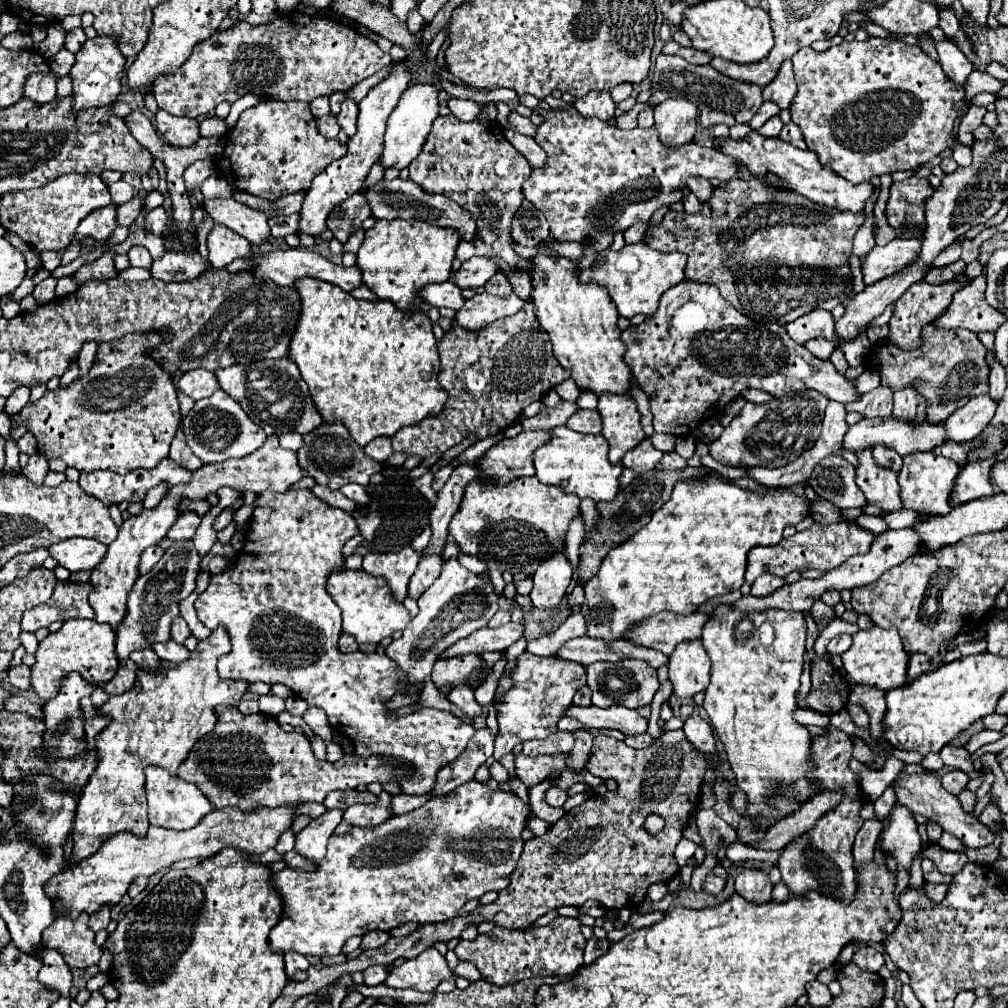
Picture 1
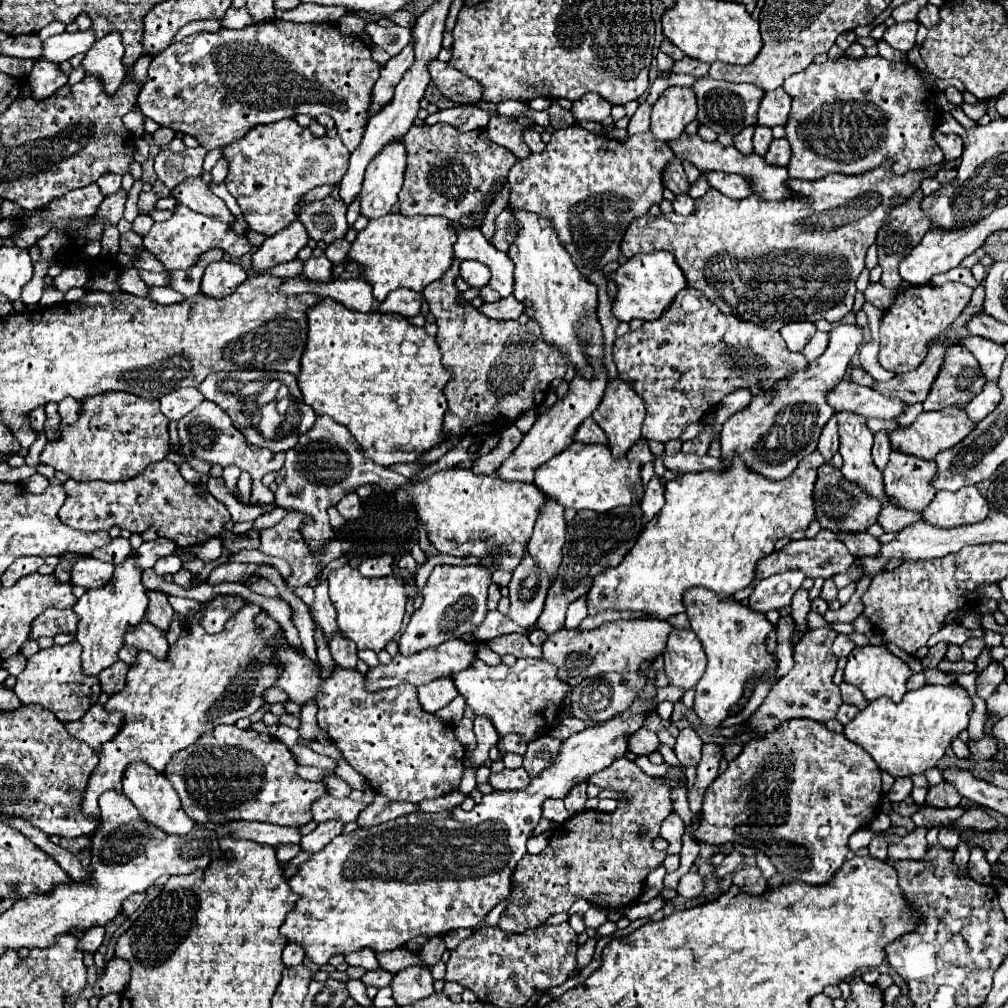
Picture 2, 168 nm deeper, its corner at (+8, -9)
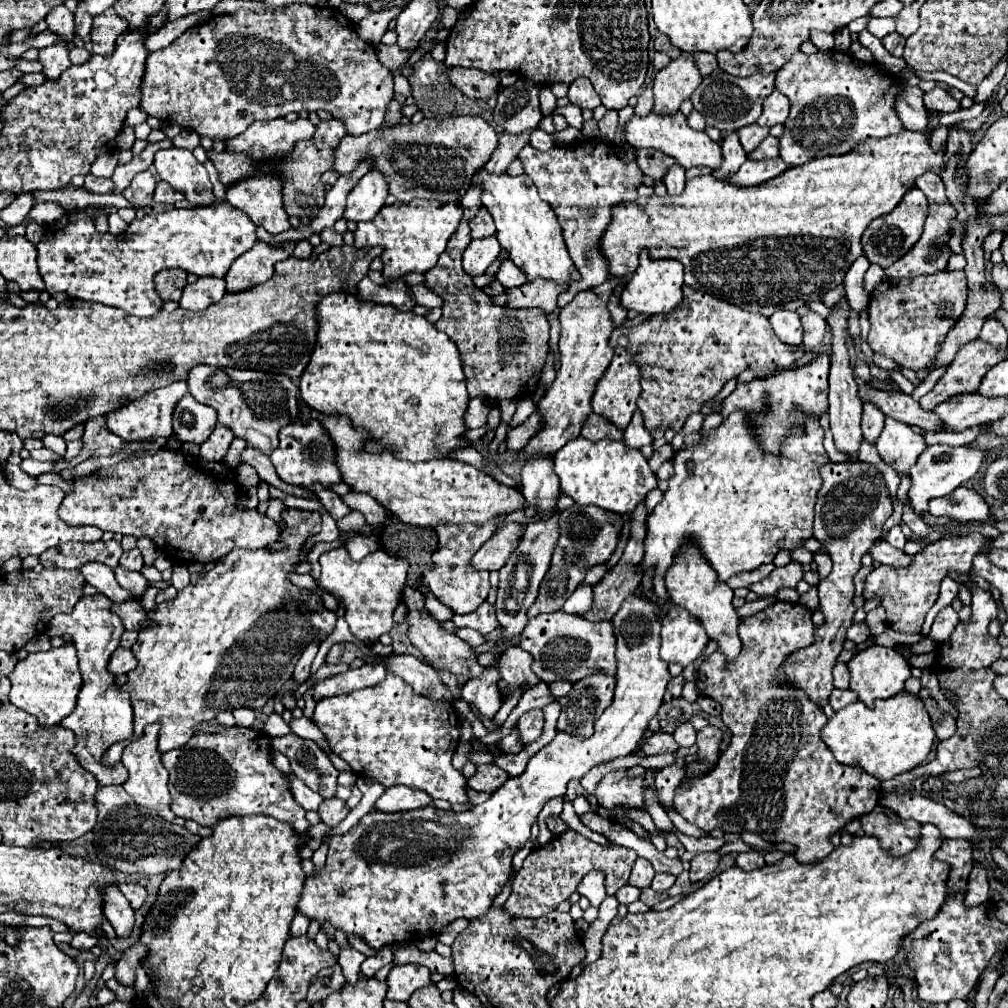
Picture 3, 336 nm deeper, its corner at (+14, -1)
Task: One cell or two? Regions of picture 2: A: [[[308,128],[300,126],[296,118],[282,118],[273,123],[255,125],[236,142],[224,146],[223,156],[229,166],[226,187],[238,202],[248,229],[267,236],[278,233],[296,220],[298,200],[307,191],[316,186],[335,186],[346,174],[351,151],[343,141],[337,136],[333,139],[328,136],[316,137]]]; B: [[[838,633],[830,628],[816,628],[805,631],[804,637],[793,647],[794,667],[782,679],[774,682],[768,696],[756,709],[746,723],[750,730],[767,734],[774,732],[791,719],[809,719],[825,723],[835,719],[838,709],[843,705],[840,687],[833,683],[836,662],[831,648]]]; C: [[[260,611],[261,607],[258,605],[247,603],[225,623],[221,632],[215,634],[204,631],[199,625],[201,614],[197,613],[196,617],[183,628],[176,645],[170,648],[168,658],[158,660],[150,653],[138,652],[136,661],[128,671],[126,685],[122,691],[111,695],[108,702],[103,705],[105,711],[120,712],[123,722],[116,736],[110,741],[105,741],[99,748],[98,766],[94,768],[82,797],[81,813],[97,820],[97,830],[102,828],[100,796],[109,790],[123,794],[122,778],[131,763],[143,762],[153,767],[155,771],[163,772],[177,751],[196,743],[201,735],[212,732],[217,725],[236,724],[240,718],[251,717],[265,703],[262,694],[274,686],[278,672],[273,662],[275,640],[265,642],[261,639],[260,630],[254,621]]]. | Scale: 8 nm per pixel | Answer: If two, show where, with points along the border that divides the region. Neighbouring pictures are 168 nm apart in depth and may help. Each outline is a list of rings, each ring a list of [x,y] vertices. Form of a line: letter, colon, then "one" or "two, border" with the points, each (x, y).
A: one
B: one
C: one

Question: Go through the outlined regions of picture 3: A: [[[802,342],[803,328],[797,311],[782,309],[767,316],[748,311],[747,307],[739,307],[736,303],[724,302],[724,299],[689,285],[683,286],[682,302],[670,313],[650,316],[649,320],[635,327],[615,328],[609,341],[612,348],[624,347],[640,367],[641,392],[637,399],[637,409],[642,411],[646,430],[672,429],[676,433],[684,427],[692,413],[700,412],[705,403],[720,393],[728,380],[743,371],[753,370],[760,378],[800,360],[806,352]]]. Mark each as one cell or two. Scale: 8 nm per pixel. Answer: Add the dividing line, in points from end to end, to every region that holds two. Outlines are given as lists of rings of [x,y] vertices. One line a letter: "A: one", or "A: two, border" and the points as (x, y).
A: two, border (769, 316), (768, 321), (771, 328), (782, 342), (801, 346)

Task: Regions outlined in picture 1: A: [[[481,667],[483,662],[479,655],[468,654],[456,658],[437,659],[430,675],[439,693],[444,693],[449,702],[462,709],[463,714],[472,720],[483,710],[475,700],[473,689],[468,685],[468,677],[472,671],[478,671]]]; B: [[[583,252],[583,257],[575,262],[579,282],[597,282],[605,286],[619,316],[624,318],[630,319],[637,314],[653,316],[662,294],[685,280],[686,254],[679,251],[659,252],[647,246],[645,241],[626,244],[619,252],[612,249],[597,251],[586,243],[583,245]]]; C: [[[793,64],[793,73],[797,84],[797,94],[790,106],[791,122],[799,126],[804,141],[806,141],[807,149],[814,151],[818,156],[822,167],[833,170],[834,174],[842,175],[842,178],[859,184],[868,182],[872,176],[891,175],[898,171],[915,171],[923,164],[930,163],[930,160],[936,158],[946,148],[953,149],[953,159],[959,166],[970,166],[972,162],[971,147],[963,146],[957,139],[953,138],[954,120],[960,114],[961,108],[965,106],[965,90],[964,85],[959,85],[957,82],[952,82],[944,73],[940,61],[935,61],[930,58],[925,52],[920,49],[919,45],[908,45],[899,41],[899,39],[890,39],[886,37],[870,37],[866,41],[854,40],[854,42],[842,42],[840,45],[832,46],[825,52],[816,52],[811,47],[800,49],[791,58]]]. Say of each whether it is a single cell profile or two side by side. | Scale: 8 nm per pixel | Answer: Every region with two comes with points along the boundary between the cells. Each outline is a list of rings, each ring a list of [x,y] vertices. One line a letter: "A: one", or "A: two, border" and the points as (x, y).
A: two, border (467, 685), (457, 684), (445, 695)
B: one
C: one

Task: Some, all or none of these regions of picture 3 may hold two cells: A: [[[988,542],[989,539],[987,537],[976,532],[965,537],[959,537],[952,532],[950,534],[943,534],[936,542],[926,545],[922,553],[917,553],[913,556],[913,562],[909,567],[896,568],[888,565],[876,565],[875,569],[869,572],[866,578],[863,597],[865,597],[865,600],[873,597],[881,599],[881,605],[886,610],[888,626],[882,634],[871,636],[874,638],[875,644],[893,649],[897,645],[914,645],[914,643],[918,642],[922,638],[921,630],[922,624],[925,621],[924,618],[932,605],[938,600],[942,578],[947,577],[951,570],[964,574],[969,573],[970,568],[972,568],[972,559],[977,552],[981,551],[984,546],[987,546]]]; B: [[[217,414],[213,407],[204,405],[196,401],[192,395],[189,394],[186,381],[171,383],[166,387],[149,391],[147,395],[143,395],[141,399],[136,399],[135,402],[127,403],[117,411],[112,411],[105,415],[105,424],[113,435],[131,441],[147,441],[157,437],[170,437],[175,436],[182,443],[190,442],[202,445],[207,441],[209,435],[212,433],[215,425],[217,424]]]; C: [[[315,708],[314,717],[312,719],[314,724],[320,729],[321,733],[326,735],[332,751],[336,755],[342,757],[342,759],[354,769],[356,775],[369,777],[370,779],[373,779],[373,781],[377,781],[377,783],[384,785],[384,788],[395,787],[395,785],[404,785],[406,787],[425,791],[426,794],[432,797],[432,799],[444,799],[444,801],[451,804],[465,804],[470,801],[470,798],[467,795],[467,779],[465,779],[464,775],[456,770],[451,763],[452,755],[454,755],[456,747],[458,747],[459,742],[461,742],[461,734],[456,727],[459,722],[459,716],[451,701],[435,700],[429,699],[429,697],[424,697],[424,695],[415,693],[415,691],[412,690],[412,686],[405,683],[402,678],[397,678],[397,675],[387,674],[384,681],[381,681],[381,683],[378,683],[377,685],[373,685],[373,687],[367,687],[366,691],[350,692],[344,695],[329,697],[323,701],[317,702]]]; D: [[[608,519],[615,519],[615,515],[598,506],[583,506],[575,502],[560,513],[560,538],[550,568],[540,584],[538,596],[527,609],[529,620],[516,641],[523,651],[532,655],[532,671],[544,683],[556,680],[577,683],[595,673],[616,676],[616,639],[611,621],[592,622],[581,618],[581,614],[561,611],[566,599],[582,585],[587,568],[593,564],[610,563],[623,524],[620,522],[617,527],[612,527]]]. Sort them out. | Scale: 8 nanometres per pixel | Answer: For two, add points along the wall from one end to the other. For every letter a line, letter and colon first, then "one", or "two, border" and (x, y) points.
A: two, border (888, 626), (900, 632), (920, 633)
B: two, border (188, 394), (185, 394), (173, 407), (171, 413), (173, 434)
C: one
D: two, border (560, 610), (541, 612), (529, 618)

